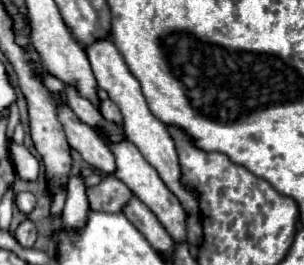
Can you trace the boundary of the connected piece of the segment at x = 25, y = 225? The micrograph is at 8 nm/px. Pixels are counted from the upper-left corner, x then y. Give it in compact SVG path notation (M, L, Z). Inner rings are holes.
M24 220L18 228L16 228L16 240L20 242L22 248L32 248L36 242L36 228L30 220Z

